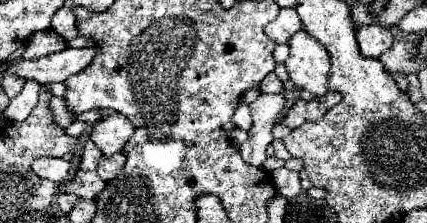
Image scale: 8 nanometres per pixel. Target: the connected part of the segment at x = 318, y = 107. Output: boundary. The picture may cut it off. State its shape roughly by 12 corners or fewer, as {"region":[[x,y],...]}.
{"region":[[335,91],[313,101],[297,99],[283,117],[295,129],[321,119],[343,97]]}

